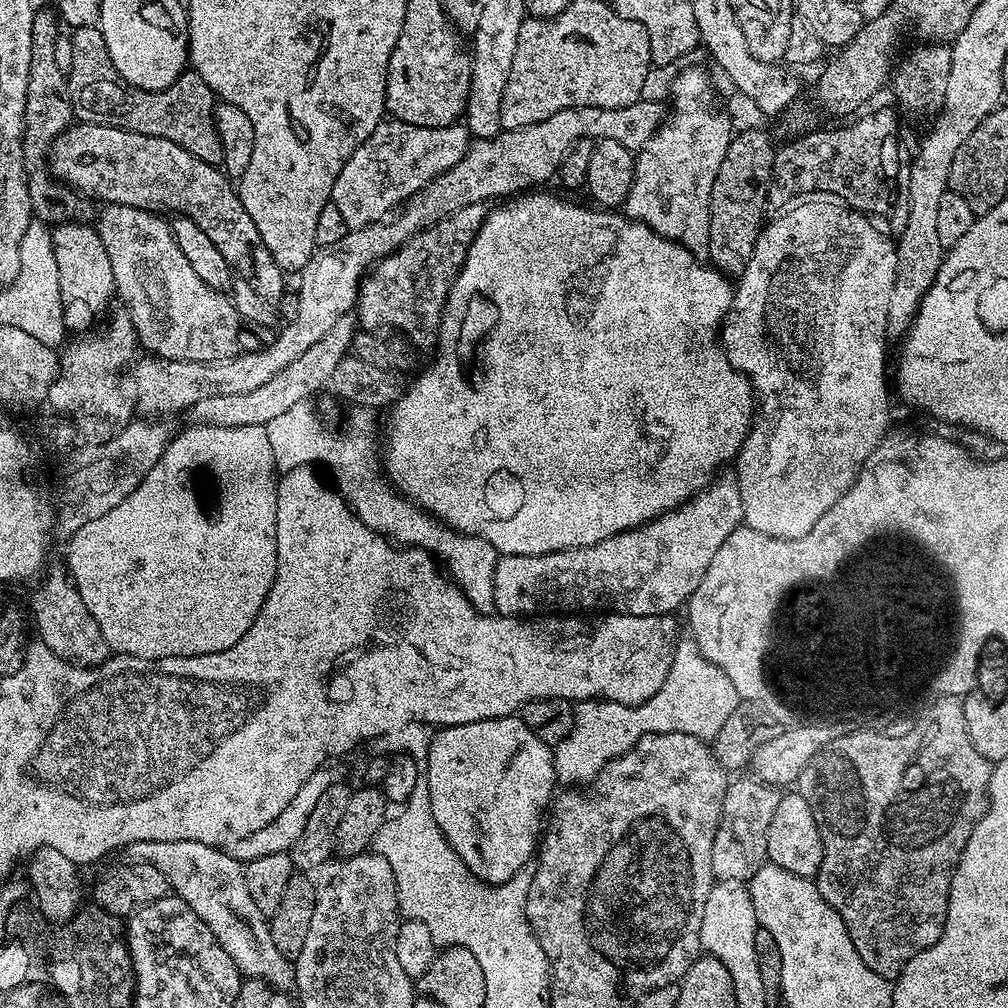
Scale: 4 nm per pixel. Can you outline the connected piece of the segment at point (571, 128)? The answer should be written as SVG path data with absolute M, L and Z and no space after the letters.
M641 98L630 106L621 108L571 108L570 110L558 110L558 114L550 114L542 122L534 122L530 126L521 128L509 128L501 131L499 135L492 139L473 139L468 146L468 152L450 170L446 170L438 178L434 178L422 190L418 190L412 195L412 199L407 201L391 218L385 218L371 224L365 228L353 228L338 242L317 247L313 252L310 262L299 273L300 285L298 285L298 318L285 323L281 332L275 333L274 339L267 348L257 352L240 352L230 358L222 358L218 362L190 362L189 360L162 360L150 358L146 363L137 363L136 368L136 389L134 395L140 399L140 405L148 408L157 418L168 418L171 412L187 413L202 398L219 398L225 394L246 394L249 390L254 390L257 386L262 386L278 374L285 366L290 366L294 358L299 358L301 354L306 354L338 318L349 315L355 309L356 295L360 292L360 282L372 265L381 256L389 256L394 250L398 250L412 236L417 236L424 228L434 226L442 218L454 214L471 204L484 204L492 200L495 196L508 198L513 194L523 193L525 190L535 189L537 186L544 186L548 179L557 175L562 158L574 146L574 142L579 140L613 140L622 142L622 146L639 150L646 146L646 142L656 133L666 115L666 108L663 103L655 100Z

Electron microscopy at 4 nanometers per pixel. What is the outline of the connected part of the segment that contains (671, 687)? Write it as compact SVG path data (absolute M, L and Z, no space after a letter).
M686 638L675 645L672 665L666 674L666 682L646 702L641 704L620 704L617 700L581 700L574 708L574 726L560 744L555 745L556 778L564 786L584 786L601 772L605 764L626 754L638 741L651 732L688 732L691 736L714 738L718 730L734 714L738 693L734 682L714 662L700 653L700 647L692 638Z

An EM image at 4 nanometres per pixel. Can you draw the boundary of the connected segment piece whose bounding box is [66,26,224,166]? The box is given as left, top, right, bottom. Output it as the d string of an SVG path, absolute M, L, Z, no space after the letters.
M99 27L71 29L70 45L71 63L66 75L72 115L77 121L109 124L147 136L164 136L182 146L182 150L202 158L202 162L223 165L222 142L214 126L218 97L210 90L210 86L206 86L206 82L202 82L196 71L185 70L170 86L151 92L133 88L118 79L114 62L110 62L110 54L106 50L106 38L102 38Z

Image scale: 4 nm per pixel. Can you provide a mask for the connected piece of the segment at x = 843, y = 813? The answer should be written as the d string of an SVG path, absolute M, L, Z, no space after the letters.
M938 696L932 704L916 720L913 728L905 730L901 736L879 736L876 732L848 732L845 736L833 735L832 741L810 758L810 762L802 770L798 781L798 790L806 802L810 802L810 810L814 810L814 822L818 822L818 830L822 834L822 862L814 877L818 894L834 906L834 910L842 918L846 930L850 934L850 942L854 942L854 950L858 950L858 958L874 970L884 980L892 982L902 974L906 962L914 958L914 954L922 954L938 938L942 938L942 930L946 926L946 910L950 902L950 882L958 862L962 858L962 850L966 850L966 842L970 842L970 834L974 834L974 826L984 817L988 808L988 787L994 767L993 761L982 758L978 750L974 750L974 742L970 742L970 734L966 730L966 714L964 702L958 696Z

